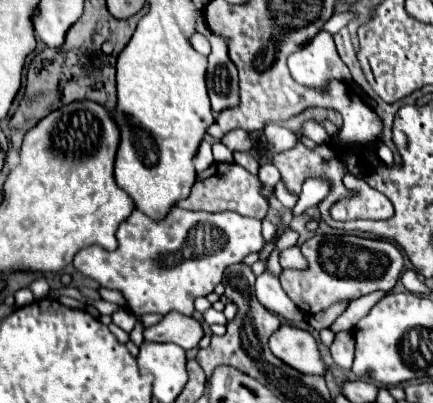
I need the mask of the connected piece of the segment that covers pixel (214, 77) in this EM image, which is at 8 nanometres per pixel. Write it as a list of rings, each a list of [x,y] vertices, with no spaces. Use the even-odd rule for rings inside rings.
[[[200,18],[196,32],[206,34],[212,44],[212,52],[208,56],[208,76],[206,76],[212,110],[218,114],[226,108],[236,108],[240,104],[238,72],[232,60],[228,58],[226,40],[210,32],[210,28],[204,24],[204,18]]]

